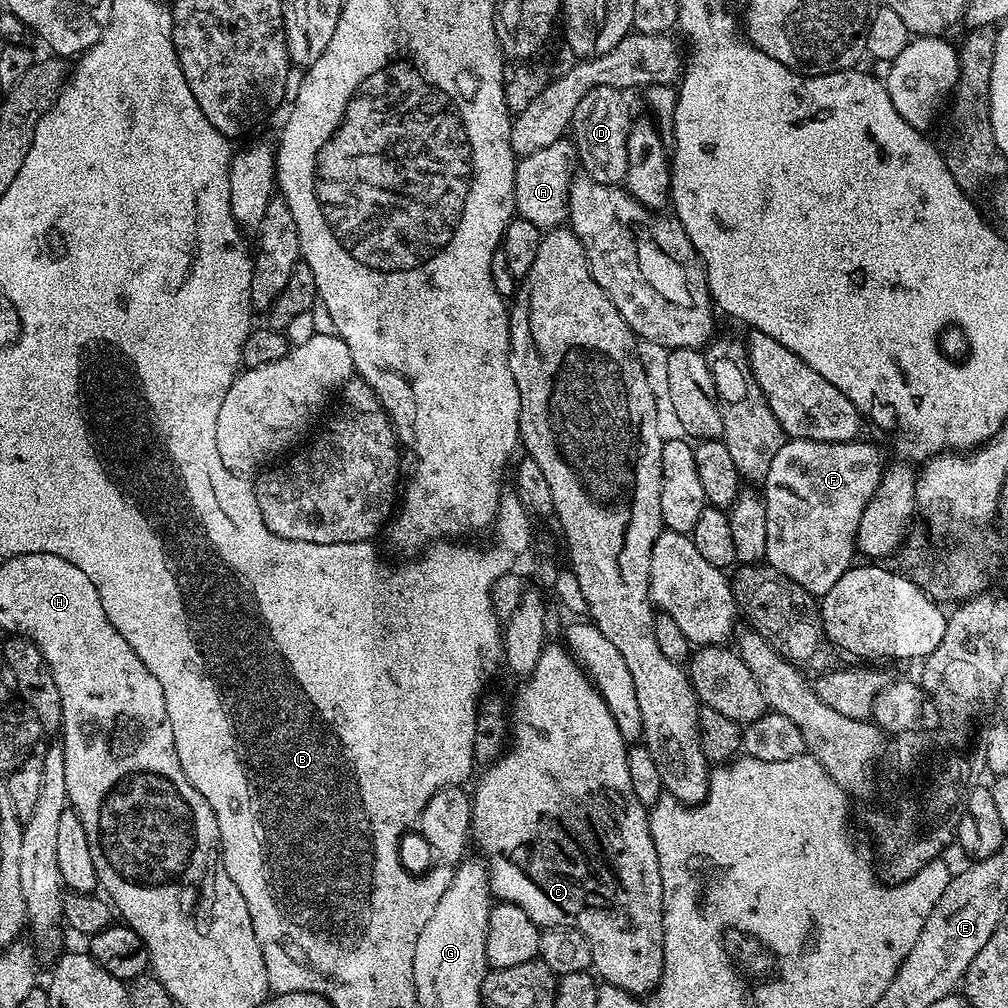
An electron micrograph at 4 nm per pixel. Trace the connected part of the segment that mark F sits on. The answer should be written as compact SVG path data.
M857 438L846 444L831 444L817 440L785 439L782 450L778 450L778 454L774 454L774 462L770 462L768 477L762 481L762 507L766 514L764 560L817 598L823 598L846 569L853 567L852 552L856 548L860 520L869 511L868 503L873 503L886 471L885 465L880 465L879 450L862 441Z

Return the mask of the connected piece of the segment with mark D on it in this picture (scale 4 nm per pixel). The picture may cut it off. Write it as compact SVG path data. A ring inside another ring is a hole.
M608 84L590 89L582 102L578 102L570 125L571 135L576 135L574 152L579 163L580 160L584 163L583 171L600 184L619 185L628 175L628 133L624 131L624 104L620 104L620 91L621 89L611 88Z

